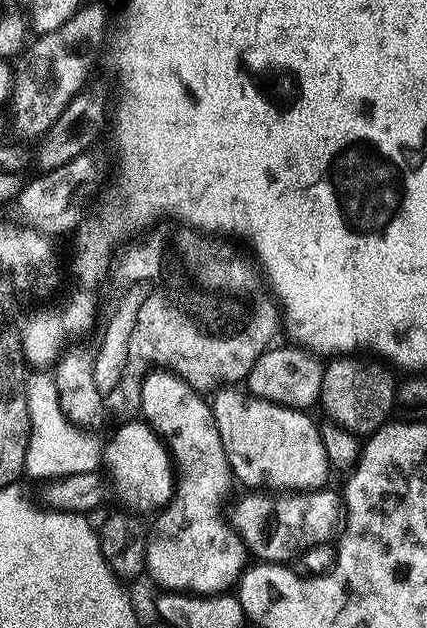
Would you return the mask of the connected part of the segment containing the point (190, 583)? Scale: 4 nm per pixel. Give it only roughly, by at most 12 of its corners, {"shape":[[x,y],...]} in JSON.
{"shape":[[168,369],[140,380],[179,468],[145,541],[165,591],[225,593],[247,566],[217,516],[231,484],[213,408]]}

